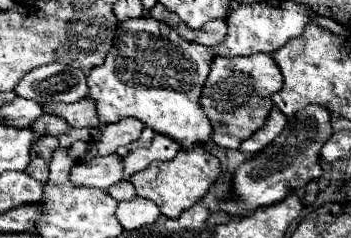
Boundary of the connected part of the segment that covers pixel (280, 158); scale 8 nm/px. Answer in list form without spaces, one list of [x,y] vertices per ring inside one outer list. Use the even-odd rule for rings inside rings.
[[[273,107],[265,125],[255,135],[241,143],[239,150],[247,156],[255,155],[255,157],[247,159],[241,167],[237,167],[235,179],[233,179],[233,191],[235,191],[237,201],[223,203],[223,209],[227,213],[239,213],[245,209],[273,205],[277,201],[283,201],[289,191],[303,187],[305,183],[317,179],[313,175],[313,169],[317,167],[321,145],[331,135],[329,111],[325,111],[323,107],[309,107],[309,109],[299,111],[299,115],[295,115],[287,127],[285,125],[287,125],[287,117],[283,115],[283,111]],[[277,135],[279,135],[279,139],[275,139]]]

